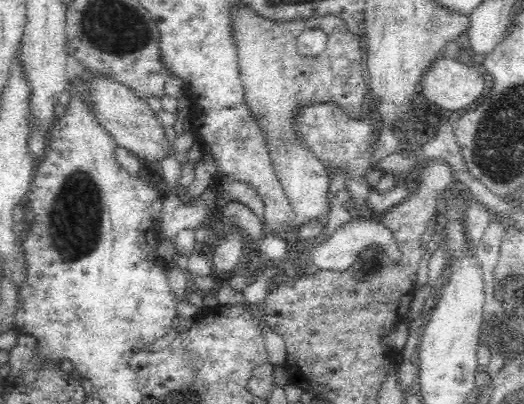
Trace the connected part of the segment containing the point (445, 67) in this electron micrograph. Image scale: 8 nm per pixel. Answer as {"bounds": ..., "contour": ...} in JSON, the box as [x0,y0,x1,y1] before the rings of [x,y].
{"bounds":[419,57,485,111],"contour":[[[439,57],[423,73],[419,82],[419,91],[430,100],[430,103],[436,104],[444,110],[462,111],[476,100],[480,101],[480,98],[485,94],[482,73],[479,63],[477,65],[464,65],[456,57]]]}

